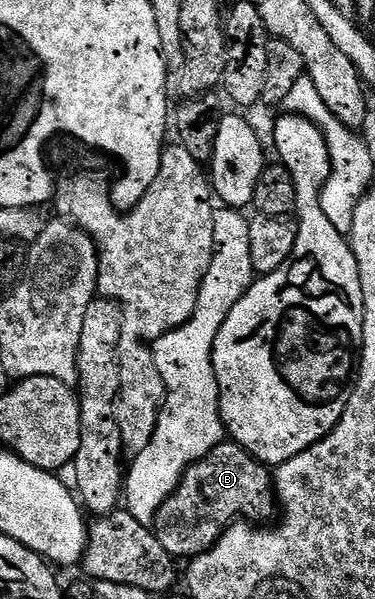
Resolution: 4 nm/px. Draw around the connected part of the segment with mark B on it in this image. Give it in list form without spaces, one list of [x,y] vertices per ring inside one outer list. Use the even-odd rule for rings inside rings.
[[[225,440],[186,473],[174,494],[161,505],[155,533],[159,544],[163,544],[163,548],[174,559],[192,560],[207,552],[221,539],[221,534],[235,516],[254,524],[265,524],[278,510],[275,478],[270,467],[251,456],[236,442]]]

